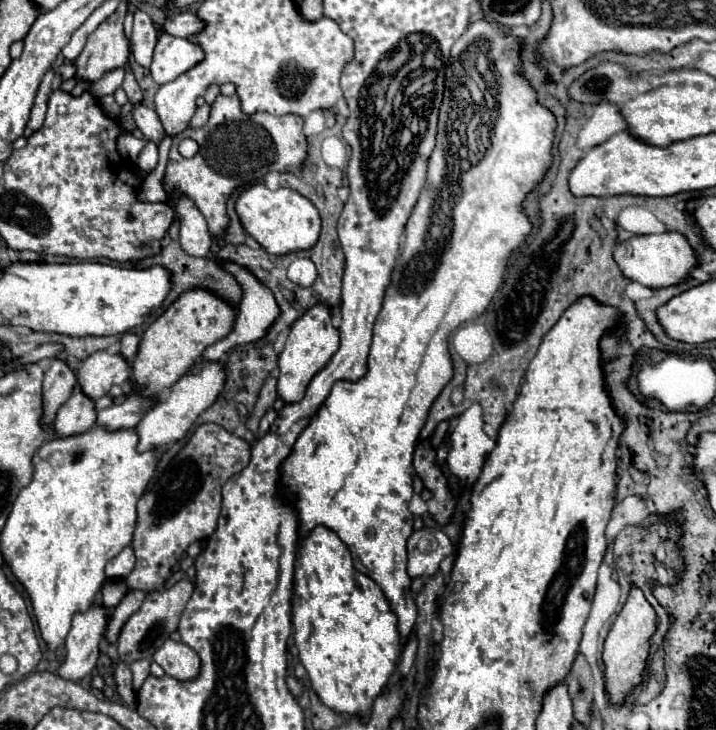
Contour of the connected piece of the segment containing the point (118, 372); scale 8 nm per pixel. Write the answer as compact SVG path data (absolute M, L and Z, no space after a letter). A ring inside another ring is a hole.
M97 351L79 369L77 381L83 393L91 399L109 395L111 385L127 385L131 377L131 365L121 353Z

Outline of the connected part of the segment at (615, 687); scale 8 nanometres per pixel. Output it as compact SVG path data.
M631 585L629 597L621 609L621 613L615 617L609 635L603 645L603 663L605 663L605 691L609 695L609 703L615 707L621 707L625 699L633 693L637 685L643 681L643 671L647 667L649 659L649 647L651 637L657 631L657 615L655 609L645 599L643 591L637 585Z

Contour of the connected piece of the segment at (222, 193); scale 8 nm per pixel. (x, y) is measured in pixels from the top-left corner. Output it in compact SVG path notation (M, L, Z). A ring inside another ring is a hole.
M217 95L209 121L201 129L185 129L181 135L175 135L175 145L183 139L191 137L199 143L199 153L193 159L185 159L179 155L177 147L171 147L169 163L165 171L165 189L181 189L187 197L191 197L197 209L207 219L211 235L223 235L229 219L225 213L225 201L233 189L251 185L261 181L269 171L289 171L299 173L307 139L303 135L303 119L297 115L281 115L275 117L271 113L255 113L247 115L247 137L245 137L245 113L239 109L237 95L223 97Z

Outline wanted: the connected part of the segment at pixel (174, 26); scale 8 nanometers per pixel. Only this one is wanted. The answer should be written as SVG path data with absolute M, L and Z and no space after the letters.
M179 11L179 13L169 15L163 25L163 31L173 37L189 37L201 29L203 29L201 19L193 13L187 13L187 11Z

